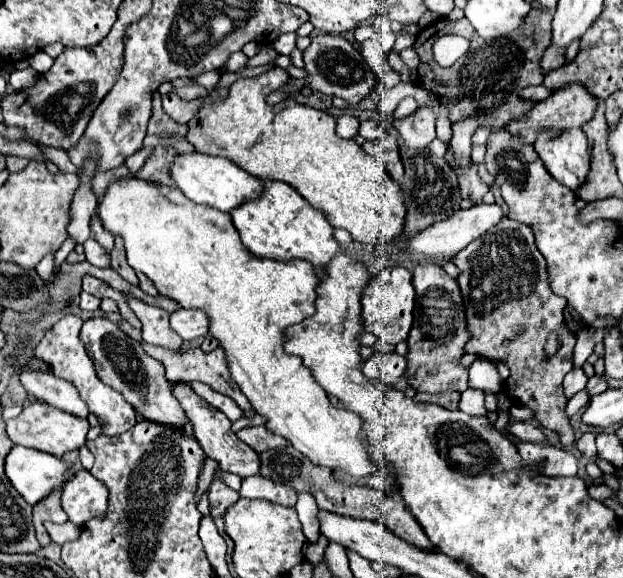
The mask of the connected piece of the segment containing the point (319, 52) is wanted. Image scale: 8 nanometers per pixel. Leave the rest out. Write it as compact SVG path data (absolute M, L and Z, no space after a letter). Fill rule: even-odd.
M337 34L315 36L303 56L305 56L305 70L309 72L309 78L307 80L291 78L289 84L281 92L275 92L273 96L269 96L269 104L275 104L277 100L281 100L281 96L291 96L293 92L301 90L303 86L309 86L309 88L319 90L329 96L339 96L339 98L355 104L355 102L363 100L377 86L377 76L375 76L373 68L363 60L359 50L355 50L353 44L343 36L337 36Z

